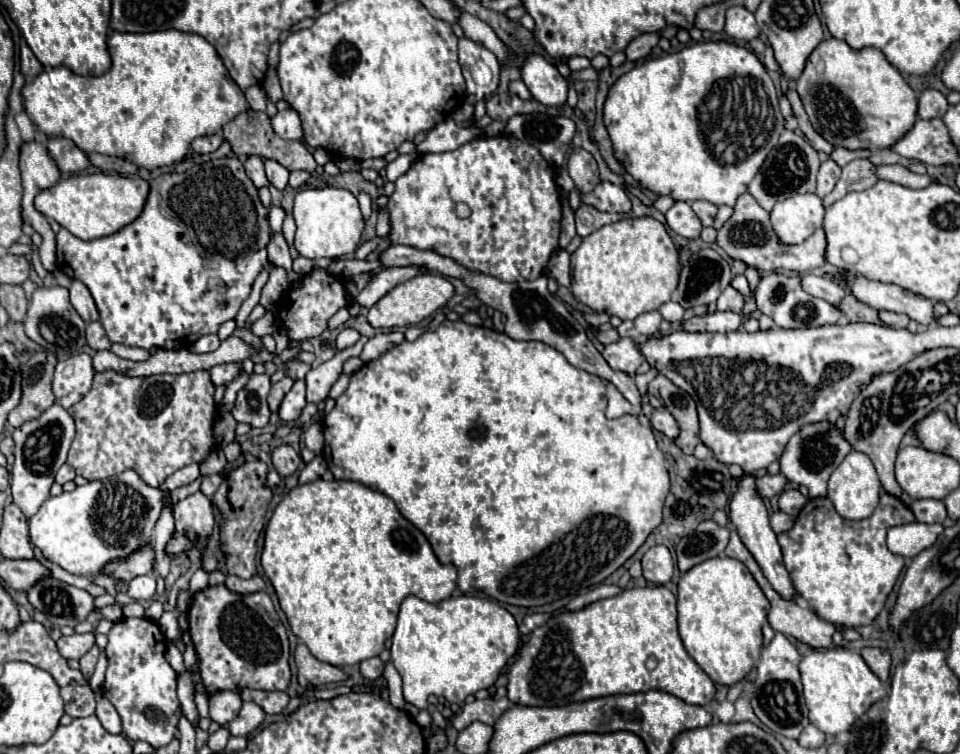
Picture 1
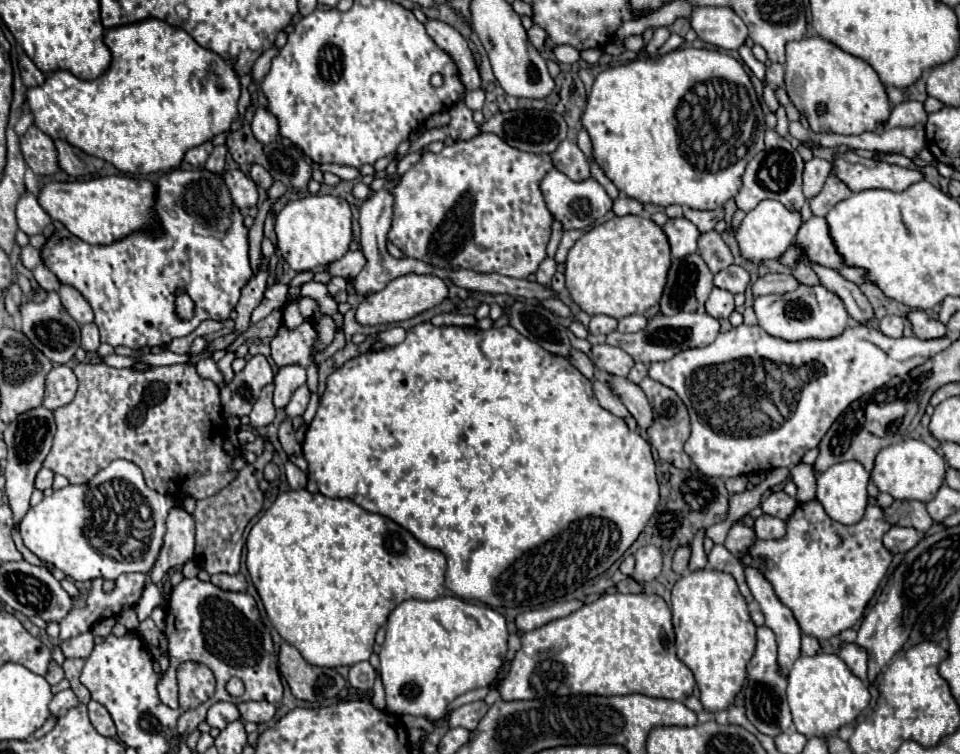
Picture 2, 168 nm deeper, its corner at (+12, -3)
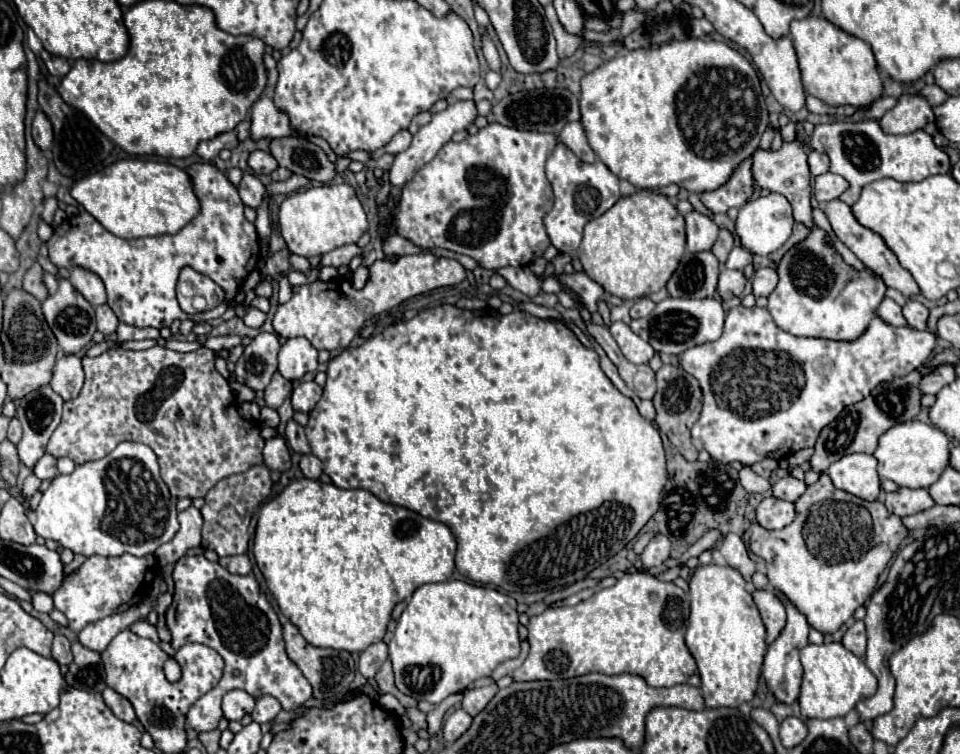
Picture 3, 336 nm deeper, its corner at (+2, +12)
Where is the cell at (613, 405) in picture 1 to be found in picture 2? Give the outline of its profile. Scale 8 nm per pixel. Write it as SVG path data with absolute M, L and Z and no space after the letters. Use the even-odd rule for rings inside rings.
M594 382L592 386L594 386L594 396L598 398L598 402L600 402L600 406L604 410L608 410L610 414L614 414L618 418L626 418L628 416L626 406L610 392L610 388L606 388L602 382Z

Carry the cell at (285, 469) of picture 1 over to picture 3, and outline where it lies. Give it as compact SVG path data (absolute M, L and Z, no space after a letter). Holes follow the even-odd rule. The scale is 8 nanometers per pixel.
M282 435L266 441L266 445L264 445L264 463L266 463L268 469L280 471L280 473L290 469L290 451L288 451L286 439Z

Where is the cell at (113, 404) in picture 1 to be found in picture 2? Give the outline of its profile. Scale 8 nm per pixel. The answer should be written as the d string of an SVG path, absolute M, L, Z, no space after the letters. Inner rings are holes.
M80 362L74 366L74 374L78 378L78 392L76 392L76 398L54 410L54 416L56 416L56 426L58 426L58 432L54 436L54 446L48 454L48 458L44 460L44 466L50 468L54 474L62 474L70 480L70 484L86 484L88 480L92 480L102 468L106 468L112 460L128 460L128 462L134 462L142 472L144 472L144 478L146 478L146 486L156 490L156 492L162 492L162 494L172 494L172 496L178 496L178 500L182 500L182 496L194 496L196 500L200 498L206 498L206 496L212 496L214 492L218 492L218 488L224 488L234 476L236 472L230 470L230 462L232 458L224 452L222 448L222 438L224 438L224 418L222 418L222 406L220 406L220 388L212 382L212 380L204 380L196 374L196 368L190 368L188 364L174 364L174 366L154 366L146 372L134 372L132 368L110 368L106 364L90 364L90 362Z

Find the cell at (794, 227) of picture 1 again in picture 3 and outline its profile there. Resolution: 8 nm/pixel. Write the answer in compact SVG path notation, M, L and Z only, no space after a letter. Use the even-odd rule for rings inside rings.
M770 193L770 195L758 197L758 199L752 199L740 207L734 233L738 235L742 247L746 247L750 253L770 255L776 249L780 249L786 243L786 239L792 235L792 225L794 225L792 207L788 205L786 197L780 197L780 193Z

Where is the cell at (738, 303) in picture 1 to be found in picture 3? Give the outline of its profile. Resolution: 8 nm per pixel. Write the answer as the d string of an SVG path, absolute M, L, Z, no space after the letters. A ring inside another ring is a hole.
M722 269L718 279L718 293L726 301L730 297L740 297L746 285L746 277L742 271L736 269Z

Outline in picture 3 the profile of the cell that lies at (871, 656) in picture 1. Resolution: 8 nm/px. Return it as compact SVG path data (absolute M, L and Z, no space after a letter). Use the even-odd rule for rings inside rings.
M864 621L850 623L848 631L842 637L842 645L848 651L852 651L856 657L864 657L864 653L866 653L866 627L864 627Z

